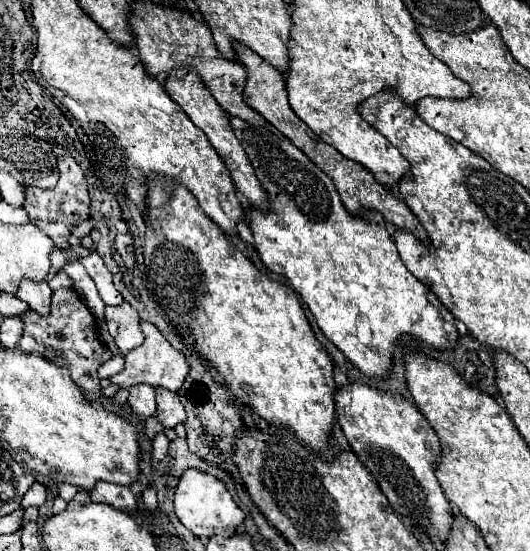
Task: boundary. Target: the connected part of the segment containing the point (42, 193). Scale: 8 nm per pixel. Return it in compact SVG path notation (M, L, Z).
M47 139L47 141L53 147L53 153L57 157L59 181L51 189L25 187L23 209L27 211L29 221L35 223L39 229L43 229L47 235L51 235L51 239L55 241L55 245L65 251L65 249L69 249L69 241L67 239L69 239L69 233L73 231L73 227L77 223L89 219L89 189L87 189L87 179L83 175L83 169L73 159L73 155L65 147L61 147L59 143L55 143L53 139Z

